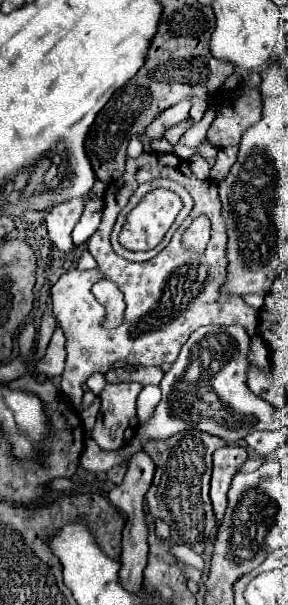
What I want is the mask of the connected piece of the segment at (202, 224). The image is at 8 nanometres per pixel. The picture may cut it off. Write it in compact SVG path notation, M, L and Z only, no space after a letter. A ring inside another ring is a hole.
M206 217L194 219L192 225L190 225L190 227L184 231L184 235L182 235L184 249L201 254L204 252L210 238L210 221L208 221Z

